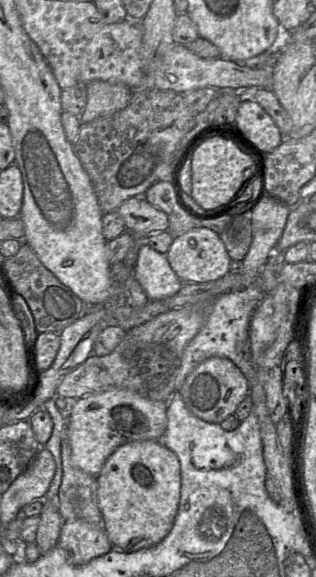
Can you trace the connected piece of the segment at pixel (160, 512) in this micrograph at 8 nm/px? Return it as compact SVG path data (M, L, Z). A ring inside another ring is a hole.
M144 440L118 447L96 476L102 525L113 546L136 552L158 545L170 532L180 500L180 463L161 440Z

